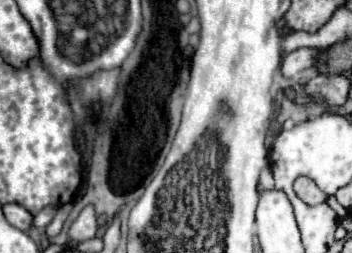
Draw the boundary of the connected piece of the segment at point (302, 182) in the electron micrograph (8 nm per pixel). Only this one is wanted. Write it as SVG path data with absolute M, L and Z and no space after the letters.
M305 176L298 177L294 182L294 191L310 206L314 206L322 203L322 191L310 178Z

